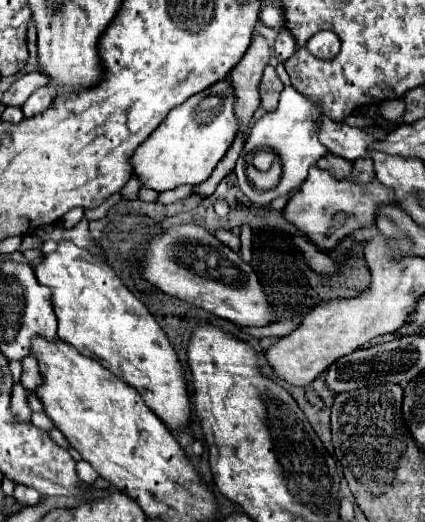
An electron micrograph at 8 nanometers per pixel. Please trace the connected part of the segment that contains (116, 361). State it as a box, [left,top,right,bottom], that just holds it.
[35,240,189,428]

